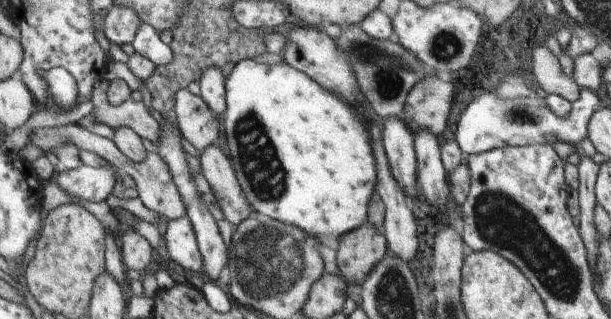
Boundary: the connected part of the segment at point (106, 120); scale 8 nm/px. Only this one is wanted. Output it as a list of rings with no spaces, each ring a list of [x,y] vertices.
[[[107,80],[95,81],[90,93],[90,101],[93,105],[92,114],[96,122],[107,125],[112,130],[118,127],[130,127],[141,139],[145,139],[156,145],[160,134],[160,125],[149,114],[143,102],[127,99],[118,106],[112,106],[106,100]]]

